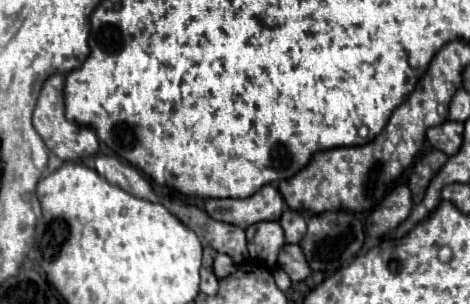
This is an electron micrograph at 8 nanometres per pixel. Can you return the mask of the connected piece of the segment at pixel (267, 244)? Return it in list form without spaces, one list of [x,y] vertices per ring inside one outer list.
[[[260,221],[256,223],[256,235],[250,241],[252,259],[264,263],[266,267],[276,265],[280,247],[284,245],[284,231],[278,221]]]

